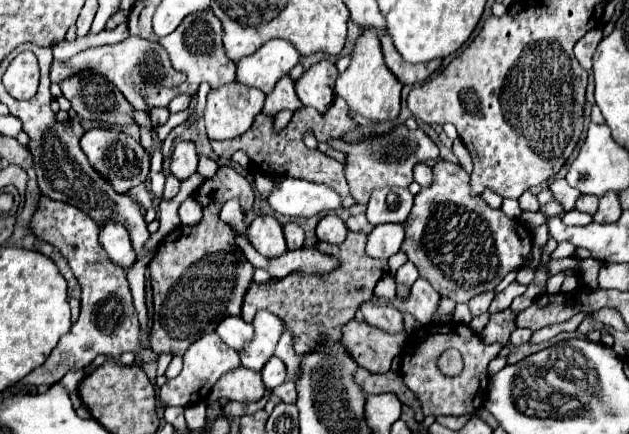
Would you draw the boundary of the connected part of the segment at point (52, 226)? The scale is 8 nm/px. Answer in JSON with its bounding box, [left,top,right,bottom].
[23,196,159,386]

